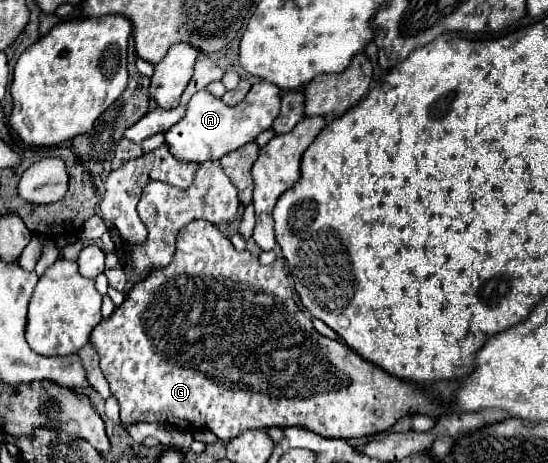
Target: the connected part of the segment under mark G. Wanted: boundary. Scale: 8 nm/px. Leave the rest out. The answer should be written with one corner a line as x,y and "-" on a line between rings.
195,220
179,232
177,252
175,252
171,266
167,266
163,270
155,270
143,282
135,284
133,290
127,294
125,302
113,312
113,316
107,320
101,320
93,328
91,342
95,344
95,348
101,356
101,370
111,384
111,394
117,398
117,402
121,406
121,422
125,422
125,424
135,424
135,422
143,422
143,420
145,422
171,422
171,424
177,424
177,426
187,428
187,430
207,428
215,436
219,436
221,440
233,440
237,434
241,434
243,430
249,430
249,428
301,426
301,428
309,428
325,438
351,440
351,438
363,438
363,436
385,432
399,418
409,416
409,414
425,414
433,420
439,420
443,414
447,414
451,410
441,400
433,398
429,392
417,388
415,384
403,382
403,380
387,374
379,366
363,360
357,352
353,352
345,344
321,336
313,328
313,324
305,316
305,312
297,308
297,304
293,300
293,290
291,290
289,280
287,280
285,262
281,258
277,258
271,266
261,266
259,260
249,250
243,250
243,252
233,250
229,238
225,238
211,222
203,222
203,220

